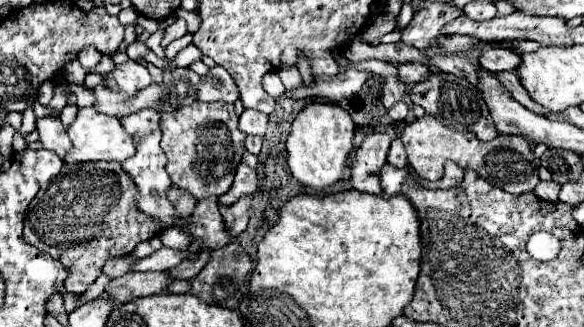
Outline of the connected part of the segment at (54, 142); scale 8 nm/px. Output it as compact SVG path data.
M43 116L43 118L39 118L37 120L37 132L39 132L39 138L43 142L43 148L57 152L61 158L69 152L69 146L73 146L69 142L69 136L67 136L59 116Z

